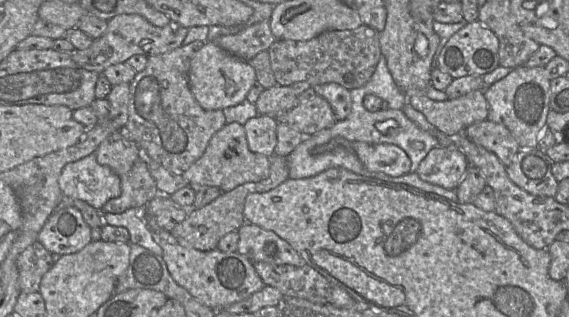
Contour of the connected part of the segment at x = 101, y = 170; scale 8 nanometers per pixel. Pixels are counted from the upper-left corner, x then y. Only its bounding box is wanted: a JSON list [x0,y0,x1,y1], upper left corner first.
[59,153,121,210]

